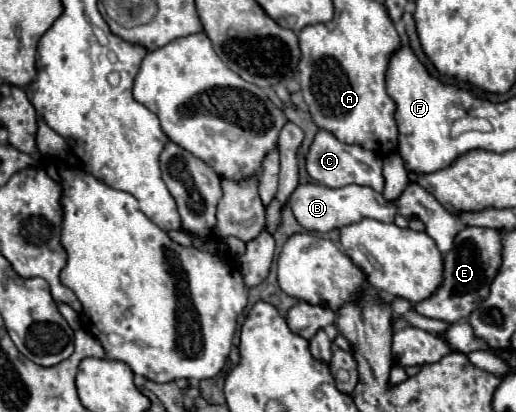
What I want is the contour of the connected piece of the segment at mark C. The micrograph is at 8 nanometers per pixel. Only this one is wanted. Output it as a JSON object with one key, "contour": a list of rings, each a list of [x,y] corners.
{"contour":[[[319,129],[309,153],[305,157],[305,169],[307,173],[321,185],[331,187],[331,189],[339,189],[345,185],[363,185],[363,187],[371,187],[375,191],[383,191],[383,175],[381,175],[381,157],[377,153],[371,153],[369,149],[363,149],[361,145],[349,145],[339,141],[333,133]]]}

